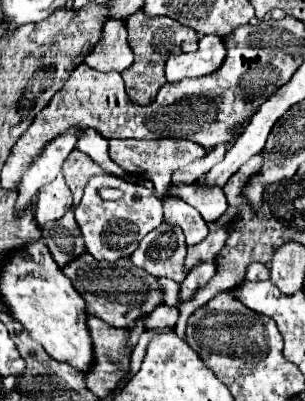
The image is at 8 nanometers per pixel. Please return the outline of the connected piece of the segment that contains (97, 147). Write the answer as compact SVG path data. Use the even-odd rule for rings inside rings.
M92 128L86 129L84 134L78 138L76 149L84 154L88 154L98 164L102 164L102 168L108 174L114 174L114 176L124 176L126 174L118 164L114 164L110 160L110 156L108 156L108 140L102 138L96 130Z

